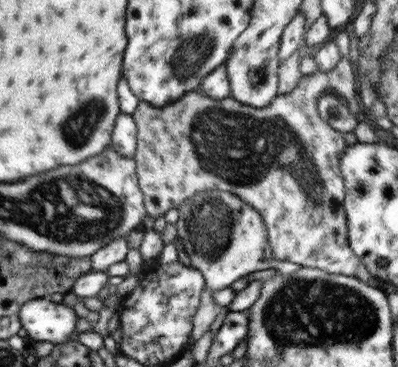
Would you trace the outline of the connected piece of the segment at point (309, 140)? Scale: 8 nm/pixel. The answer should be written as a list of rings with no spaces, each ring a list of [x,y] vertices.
[[[325,72],[303,76],[291,92],[277,95],[268,107],[254,108],[231,96],[218,100],[198,90],[188,92],[165,106],[140,101],[132,113],[137,132],[134,156],[138,184],[146,212],[151,217],[165,217],[169,209],[178,208],[196,193],[216,189],[227,191],[259,210],[267,225],[270,253],[273,259],[291,261],[302,267],[313,267],[360,278],[367,283],[373,276],[364,262],[353,253],[348,242],[347,214],[344,208],[345,186],[340,172],[341,155],[345,154],[343,132],[333,129],[321,117],[319,97],[325,93],[329,77]]]

